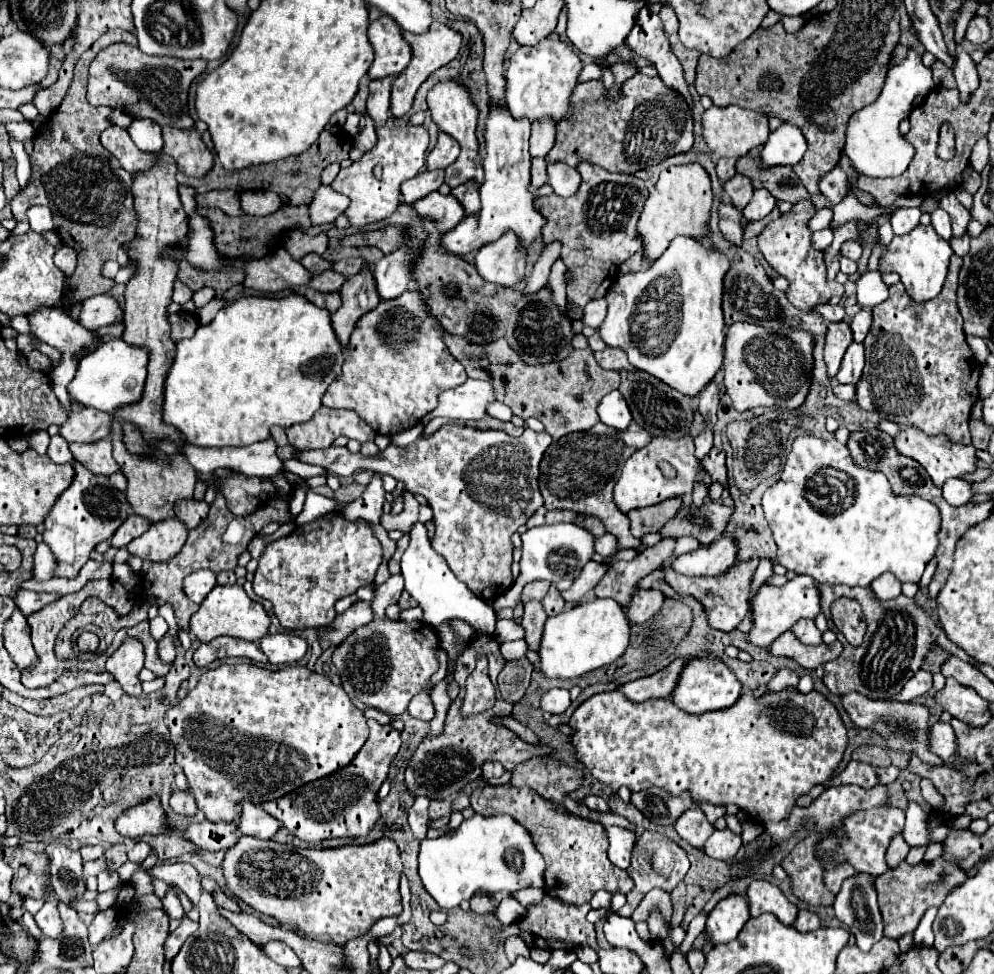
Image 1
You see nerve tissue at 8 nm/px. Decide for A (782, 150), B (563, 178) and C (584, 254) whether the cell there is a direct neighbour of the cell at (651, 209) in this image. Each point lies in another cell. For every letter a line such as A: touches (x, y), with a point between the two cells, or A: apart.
A: apart
B: apart
C: touches (638, 221)

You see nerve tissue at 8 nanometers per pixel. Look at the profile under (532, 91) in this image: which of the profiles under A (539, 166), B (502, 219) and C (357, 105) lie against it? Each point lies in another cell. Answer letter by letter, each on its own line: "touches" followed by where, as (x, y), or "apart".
A: apart
B: touches (517, 118)
C: apart

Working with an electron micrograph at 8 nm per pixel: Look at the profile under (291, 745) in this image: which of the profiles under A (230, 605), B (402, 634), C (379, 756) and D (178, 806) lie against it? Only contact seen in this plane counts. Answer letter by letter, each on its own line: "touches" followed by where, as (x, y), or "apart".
A: apart
B: touches (346, 692)
C: touches (326, 775)
D: touches (193, 797)

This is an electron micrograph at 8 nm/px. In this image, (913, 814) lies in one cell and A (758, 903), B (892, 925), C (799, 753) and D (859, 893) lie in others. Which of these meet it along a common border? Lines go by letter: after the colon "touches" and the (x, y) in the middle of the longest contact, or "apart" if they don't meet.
A: apart
B: touches (935, 840)
C: apart
D: apart

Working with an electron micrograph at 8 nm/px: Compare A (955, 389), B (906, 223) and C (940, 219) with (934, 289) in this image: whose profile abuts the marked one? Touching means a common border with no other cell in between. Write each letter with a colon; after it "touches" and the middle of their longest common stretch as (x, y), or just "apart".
A: touches (935, 296)
B: touches (907, 232)
C: touches (939, 234)

